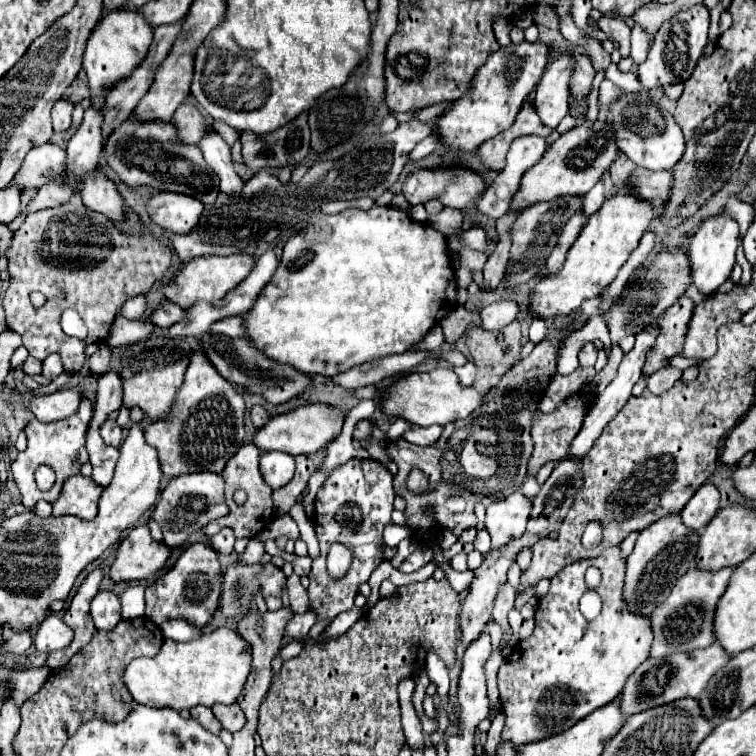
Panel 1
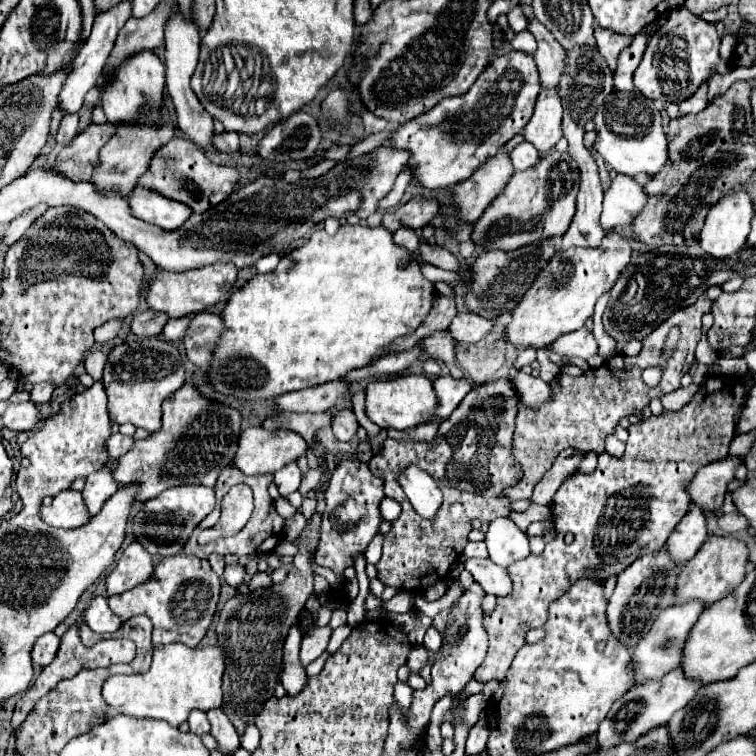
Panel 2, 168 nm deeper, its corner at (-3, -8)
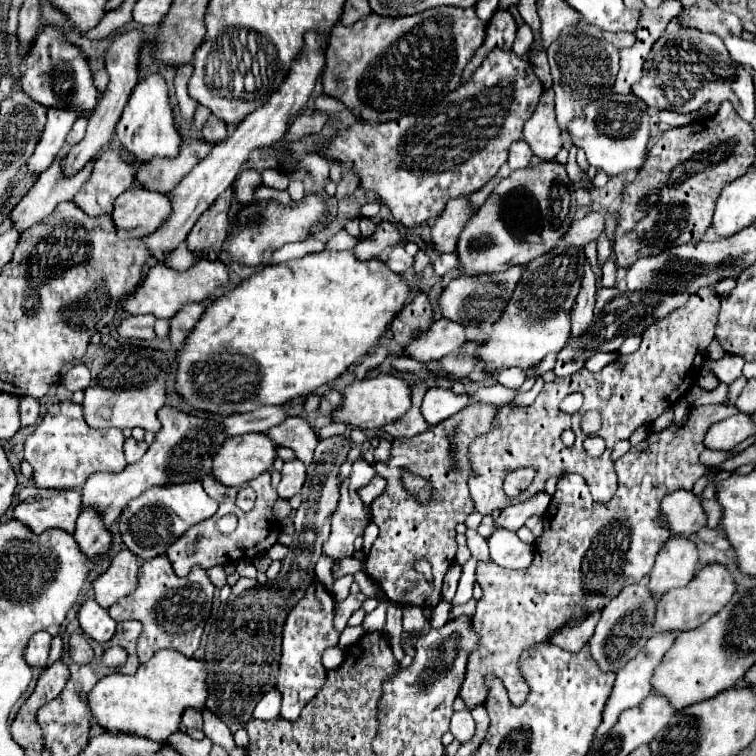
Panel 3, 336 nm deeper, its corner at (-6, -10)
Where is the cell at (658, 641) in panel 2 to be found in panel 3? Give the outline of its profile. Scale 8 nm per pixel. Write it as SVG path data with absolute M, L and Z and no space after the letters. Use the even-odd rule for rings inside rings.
M656 634L652 636L646 646L622 668L616 672L616 682L614 682L614 688L610 692L610 698L606 702L606 708L604 708L604 714L602 714L602 724L598 726L596 730L596 738L602 738L616 722L618 722L618 716L628 710L628 708L634 708L638 706L648 694L650 694L650 680L652 680L652 674L654 674L654 668L660 664L660 658L664 658L664 654L668 652L668 648L672 646L672 642L676 640L678 634Z

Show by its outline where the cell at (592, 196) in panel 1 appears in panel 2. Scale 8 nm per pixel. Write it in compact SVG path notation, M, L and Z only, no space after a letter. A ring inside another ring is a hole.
M592 147L591 153L599 167L598 171L602 189L604 192L606 192L611 185L610 172L607 168L605 161L594 147Z

